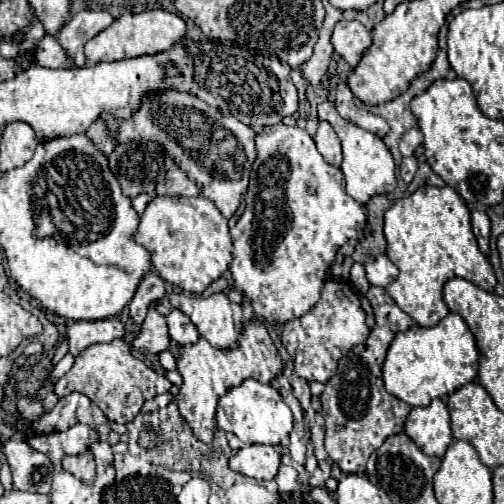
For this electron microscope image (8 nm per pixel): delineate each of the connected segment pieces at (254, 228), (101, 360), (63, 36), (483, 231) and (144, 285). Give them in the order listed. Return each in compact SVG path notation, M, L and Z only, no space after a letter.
M283 123L265 127L257 135L257 151L259 155L253 163L249 191L245 195L245 213L229 231L233 241L233 263L229 271L233 285L243 293L245 303L253 307L253 315L277 325L305 315L319 301L327 271L333 267L339 247L351 237L361 235L365 211L345 193L341 169L327 163L317 151L315 141L299 127L287 127Z
M115 339L109 343L97 343L87 347L77 355L75 365L53 385L57 397L65 397L73 391L87 395L109 421L113 423L129 423L141 411L143 403L159 393L167 393L171 383L147 367L141 359L133 357L131 347L123 339Z
M83 9L77 15L73 15L69 23L63 25L63 29L57 35L57 41L67 51L67 57L75 67L85 67L87 65L87 59L83 55L85 43L103 29L107 29L111 23L113 17L107 11Z
M471 211L471 219L473 219L473 233L477 237L479 249L489 255L489 233L491 233L491 225L489 225L489 217L487 213L481 211Z
M147 271L147 275L143 275L143 279L129 303L131 319L135 321L137 329L141 327L149 307L155 305L163 295L165 295L165 281L159 275L155 275L153 271Z

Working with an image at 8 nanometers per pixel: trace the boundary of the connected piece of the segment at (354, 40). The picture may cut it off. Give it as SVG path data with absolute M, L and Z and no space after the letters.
M339 21L331 35L331 45L351 67L355 67L361 55L371 45L371 33L359 21Z

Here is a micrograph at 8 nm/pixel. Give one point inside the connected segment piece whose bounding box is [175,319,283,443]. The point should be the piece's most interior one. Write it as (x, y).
(207, 373)

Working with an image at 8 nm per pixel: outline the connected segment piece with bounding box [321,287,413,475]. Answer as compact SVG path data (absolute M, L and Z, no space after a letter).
M371 287L367 299L373 307L375 329L369 333L365 343L353 347L339 361L337 373L325 383L325 391L321 395L325 417L325 449L345 475L363 475L369 455L379 449L389 435L397 435L403 431L405 419L411 411L411 405L385 391L381 367L393 337L399 331L409 329L413 319L405 311L401 311L391 295L381 287Z

